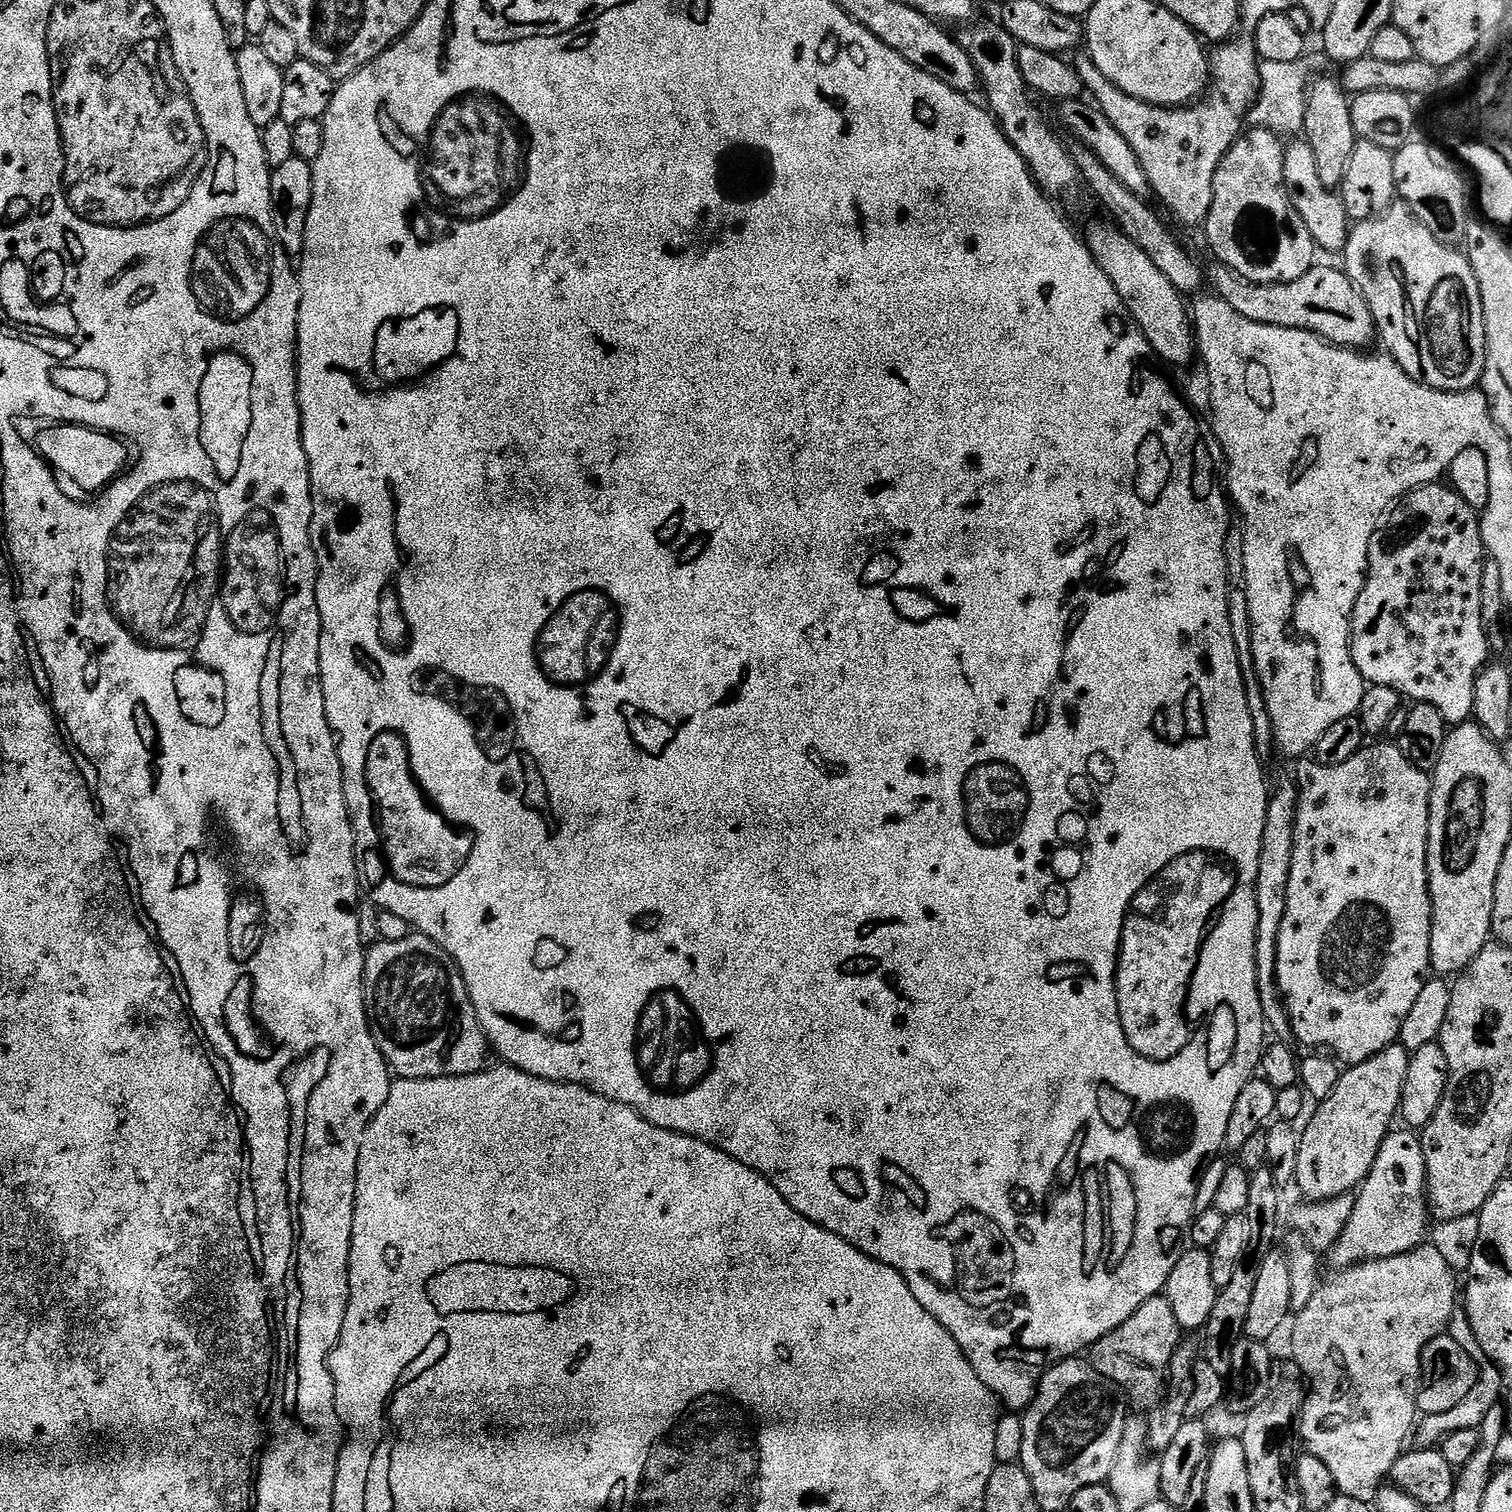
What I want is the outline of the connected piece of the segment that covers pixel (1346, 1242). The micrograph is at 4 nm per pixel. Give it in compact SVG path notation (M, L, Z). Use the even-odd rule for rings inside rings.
M1393 1130L1388 1133L1387 1138L1382 1142L1382 1146L1378 1150L1378 1158L1374 1162L1374 1166L1370 1170L1368 1177L1364 1179L1363 1184L1360 1185L1358 1191L1355 1193L1356 1205L1353 1208L1353 1213L1350 1215L1349 1221L1346 1222L1345 1229L1342 1230L1340 1236L1334 1242L1331 1249L1326 1253L1326 1259L1333 1264L1333 1269L1343 1270L1345 1268L1352 1268L1355 1264L1360 1264L1363 1260L1377 1260L1380 1257L1397 1256L1402 1252L1409 1252L1414 1248L1419 1248L1425 1243L1424 1235L1426 1237L1430 1232L1430 1223L1428 1224L1428 1216L1430 1217L1430 1201L1428 1198L1428 1171L1426 1170L1426 1158L1424 1157L1424 1146L1421 1137L1415 1131Z

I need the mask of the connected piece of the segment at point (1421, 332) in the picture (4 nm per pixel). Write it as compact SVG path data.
M1396 202L1392 207L1385 208L1383 212L1377 212L1368 220L1353 223L1348 234L1348 242L1342 249L1343 271L1348 273L1366 298L1366 302L1374 314L1379 339L1381 341L1384 339L1385 346L1389 348L1385 349L1390 353L1392 359L1398 362L1398 366L1402 366L1402 370L1410 378L1431 388L1441 388L1444 392L1466 392L1475 389L1481 383L1486 366L1486 318L1482 314L1482 294L1478 286L1478 278L1474 274L1472 263L1468 261L1467 255L1461 249L1459 252L1456 248L1459 247L1441 240L1436 233L1427 228L1407 204Z

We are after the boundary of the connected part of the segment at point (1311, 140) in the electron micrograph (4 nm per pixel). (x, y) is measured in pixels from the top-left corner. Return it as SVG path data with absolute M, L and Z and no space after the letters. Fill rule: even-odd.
M1324 74L1309 84L1302 136L1308 141L1310 150L1314 150L1314 162L1318 162L1318 170L1325 188L1339 189L1342 178L1346 178L1346 166L1350 166L1350 158L1354 154L1354 146L1358 139L1354 130L1352 101L1339 79L1331 80L1328 74Z

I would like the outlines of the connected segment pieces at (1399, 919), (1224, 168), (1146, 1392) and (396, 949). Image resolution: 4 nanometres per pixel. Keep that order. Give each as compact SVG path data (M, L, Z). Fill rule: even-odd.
M1380 742L1369 743L1358 754L1354 754L1354 758L1346 758L1346 762L1341 764L1322 764L1312 758L1304 758L1297 763L1301 764L1294 775L1300 793L1294 826L1294 862L1290 862L1286 918L1282 918L1276 959L1276 988L1279 995L1280 992L1284 995L1284 1004L1292 1015L1292 1030L1297 1038L1304 1044L1311 1044L1313 1049L1318 1049L1321 1044L1332 1046L1336 1056L1348 1066L1366 1062L1374 1058L1374 1054L1399 1041L1402 1022L1406 1014L1410 1014L1418 994L1422 994L1422 986L1432 966L1432 896L1428 892L1428 823L1432 778L1408 757L1403 747L1396 745L1399 743L1376 743Z
M1249 127L1241 134L1218 166L1218 174L1212 187L1214 198L1210 214L1202 228L1208 235L1208 244L1216 255L1215 259L1255 284L1294 282L1317 263L1318 249L1314 238L1306 222L1302 222L1288 196L1288 187L1284 185L1285 147L1285 141L1268 128Z
M1167 1295L1150 1298L1122 1326L1110 1330L1090 1349L1090 1363L1106 1378L1110 1378L1133 1401L1155 1401L1166 1384L1166 1373L1176 1349L1182 1343L1182 1329L1178 1318L1174 1318L1174 1306L1170 1306Z
M410 934L399 942L373 943L364 958L364 999L383 1037L380 1052L397 1077L469 1076L483 1072L489 1063L488 1036L476 1017L464 975L448 951L430 937Z

